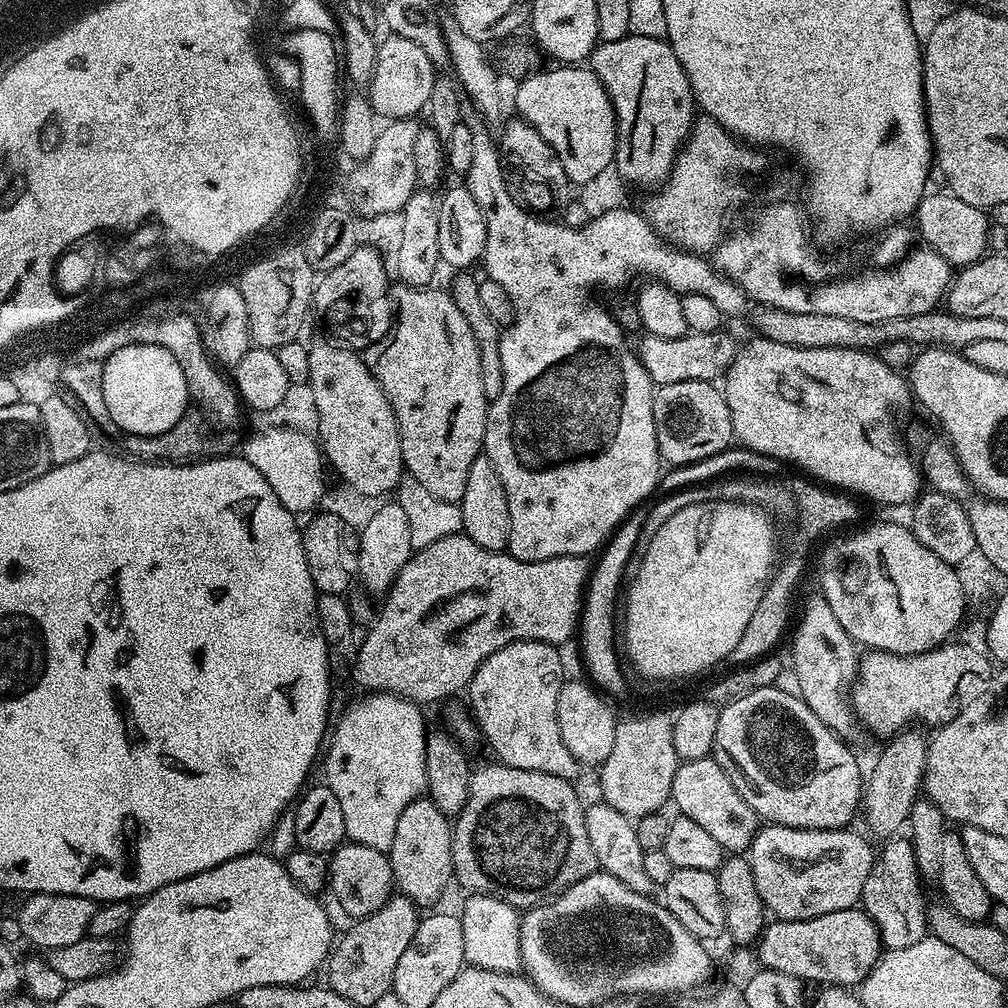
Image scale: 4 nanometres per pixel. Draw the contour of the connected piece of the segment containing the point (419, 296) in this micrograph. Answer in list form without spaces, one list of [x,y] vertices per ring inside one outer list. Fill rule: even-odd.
[[[393,283],[390,288],[390,296],[391,299],[396,299],[396,304],[394,303],[394,319],[390,325],[390,331],[381,343],[371,344],[369,348],[363,349],[362,355],[364,365],[371,370],[376,381],[382,386],[382,390],[396,415],[406,472],[413,475],[414,478],[418,478],[418,481],[422,482],[426,489],[434,494],[435,498],[444,499],[448,503],[457,503],[462,498],[462,494],[466,494],[466,477],[470,474],[470,466],[473,464],[474,458],[482,455],[490,402],[482,390],[482,358],[478,350],[478,342],[474,342],[474,330],[470,330],[470,322],[466,322],[462,310],[458,310],[458,306],[454,306],[451,295],[445,289],[443,292],[442,289],[436,287],[411,288],[408,284]]]

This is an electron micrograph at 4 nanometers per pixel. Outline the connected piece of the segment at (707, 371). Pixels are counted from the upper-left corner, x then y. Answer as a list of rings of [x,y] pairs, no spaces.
[[[727,331],[718,332],[689,332],[687,336],[670,338],[669,336],[640,337],[638,355],[646,374],[650,374],[653,385],[673,384],[687,380],[719,381],[727,373],[728,367],[738,351],[735,344],[726,334]]]

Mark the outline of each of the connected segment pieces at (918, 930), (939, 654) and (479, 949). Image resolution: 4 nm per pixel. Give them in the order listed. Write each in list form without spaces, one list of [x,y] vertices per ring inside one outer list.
[[[908,838],[900,839],[889,839],[881,852],[879,849],[870,870],[870,878],[866,878],[866,886],[860,895],[862,907],[876,923],[880,931],[880,943],[885,949],[914,946],[914,942],[924,939],[929,927],[924,892],[920,889],[922,879],[916,868],[912,841]]]
[[[945,642],[938,648],[931,648],[928,652],[913,656],[865,651],[859,657],[856,683],[850,689],[852,711],[855,712],[859,723],[863,727],[865,724],[876,736],[891,738],[897,732],[903,732],[909,726],[915,725],[912,724],[915,720],[925,720],[926,723],[932,724],[931,726],[943,726],[951,722],[961,710],[960,680],[966,679],[967,676],[976,676],[979,672],[991,673],[994,668],[993,661],[981,649],[980,653],[972,644],[952,643]]]
[[[472,894],[467,897],[464,909],[458,912],[462,922],[462,946],[469,965],[495,972],[521,971],[520,918],[521,913],[513,905],[502,902],[491,894]]]

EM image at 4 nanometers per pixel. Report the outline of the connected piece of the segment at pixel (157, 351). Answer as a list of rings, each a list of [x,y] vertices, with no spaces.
[[[122,344],[112,349],[103,361],[102,398],[110,418],[114,420],[121,433],[128,436],[161,436],[166,434],[184,417],[190,408],[190,397],[186,386],[186,374],[178,366],[178,358],[157,344]]]

